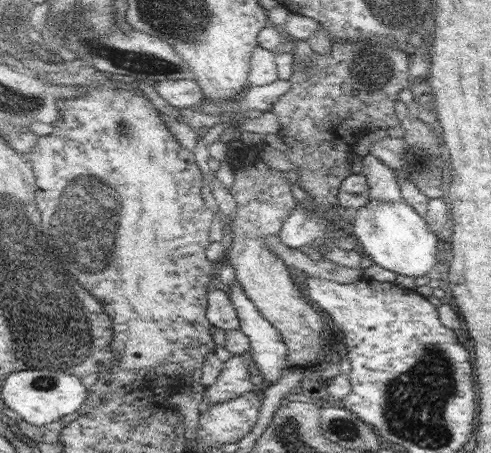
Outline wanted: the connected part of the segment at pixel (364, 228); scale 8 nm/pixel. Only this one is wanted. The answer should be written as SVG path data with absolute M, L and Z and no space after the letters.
M402 200L400 202L376 202L369 201L366 206L357 210L351 234L357 239L359 249L365 256L371 257L376 264L379 264L386 270L395 272L397 275L404 276L424 276L434 273L437 256L437 234L429 228L427 219L420 216L412 205Z

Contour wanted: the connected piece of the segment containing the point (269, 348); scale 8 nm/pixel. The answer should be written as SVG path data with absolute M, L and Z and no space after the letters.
M238 280L234 281L234 285L230 288L230 295L234 308L237 312L237 318L239 319L240 330L249 338L252 354L252 364L260 370L260 375L264 380L264 387L276 383L276 381L287 372L286 358L287 358L287 346L282 340L278 329L274 327L268 320L265 320L258 312L258 308L254 306L252 300L248 298L248 295Z

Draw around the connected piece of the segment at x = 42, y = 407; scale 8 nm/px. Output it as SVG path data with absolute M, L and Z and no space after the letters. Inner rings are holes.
M46 368L33 371L16 371L8 374L2 382L1 399L6 406L20 414L22 420L40 426L79 410L87 399L87 389L80 377L64 371Z

